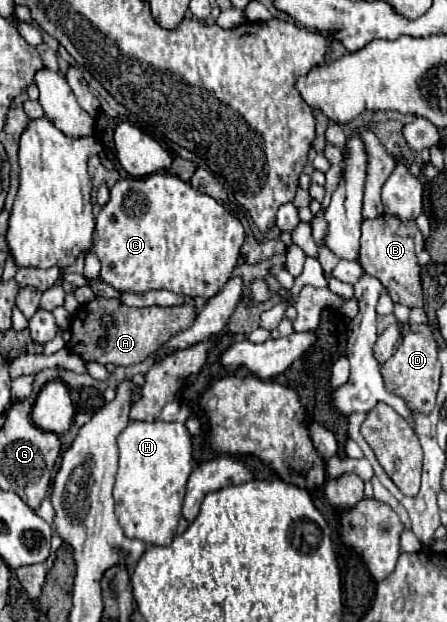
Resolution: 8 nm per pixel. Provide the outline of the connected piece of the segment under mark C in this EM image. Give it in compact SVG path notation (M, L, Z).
M150 174L144 178L124 178L110 190L110 202L96 216L94 254L102 264L100 278L116 290L170 290L190 298L212 298L228 282L240 256L244 228L222 204L208 194L194 190L178 176Z

